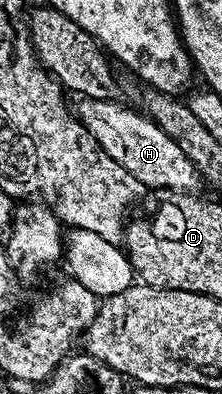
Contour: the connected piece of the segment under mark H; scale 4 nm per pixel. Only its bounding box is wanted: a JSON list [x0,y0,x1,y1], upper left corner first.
[75,96,200,192]

